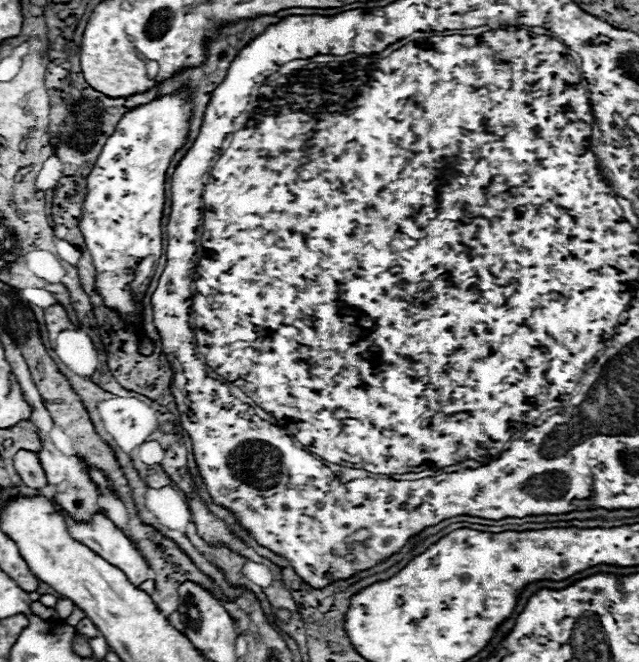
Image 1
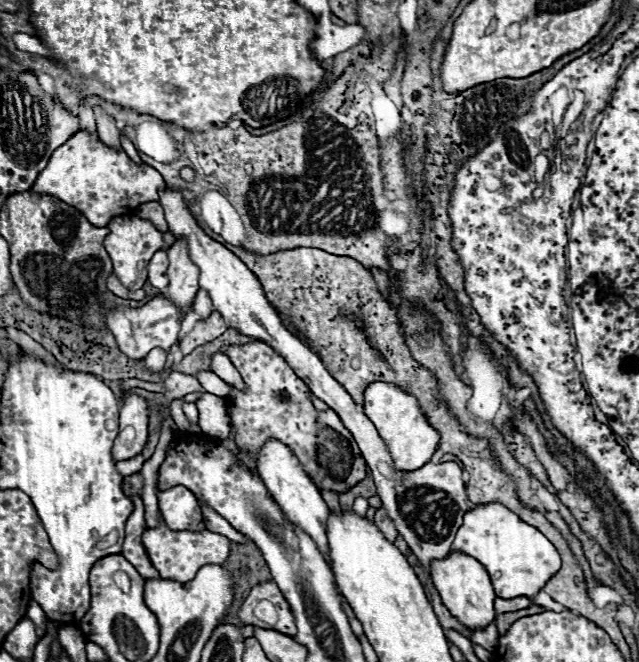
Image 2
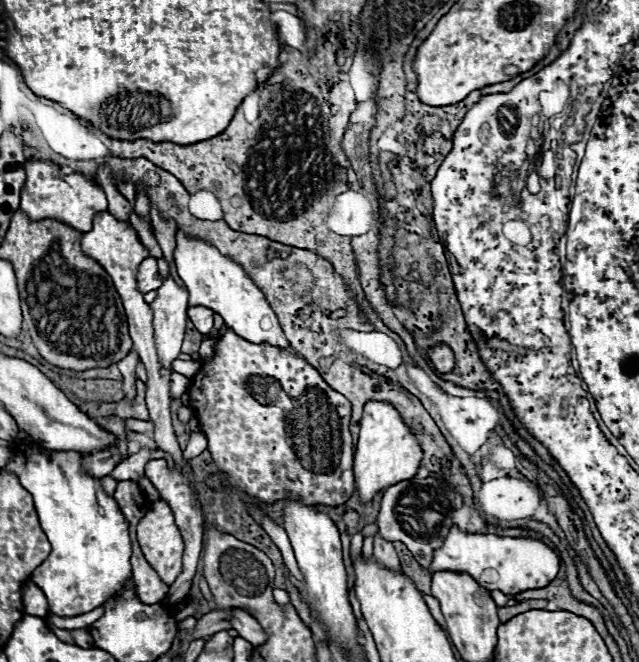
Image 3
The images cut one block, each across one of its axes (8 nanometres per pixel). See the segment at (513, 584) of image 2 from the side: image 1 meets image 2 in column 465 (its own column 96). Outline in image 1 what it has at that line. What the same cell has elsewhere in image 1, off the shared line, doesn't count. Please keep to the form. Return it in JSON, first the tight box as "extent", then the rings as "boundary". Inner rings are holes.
{"extent":[64,514,150,586],"boundary":[[[64,514],[64,518],[72,538],[84,542],[98,556],[120,568],[128,576],[128,580],[132,580],[132,584],[138,586],[150,578],[150,568],[144,556],[112,520],[102,514],[96,514],[94,520],[88,524],[78,524],[68,514]]]}

